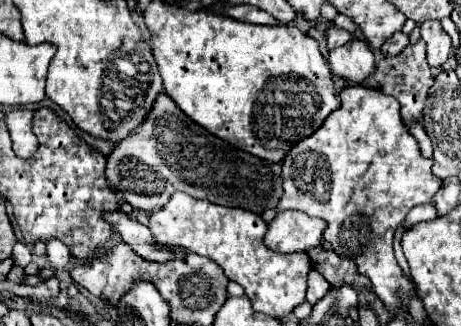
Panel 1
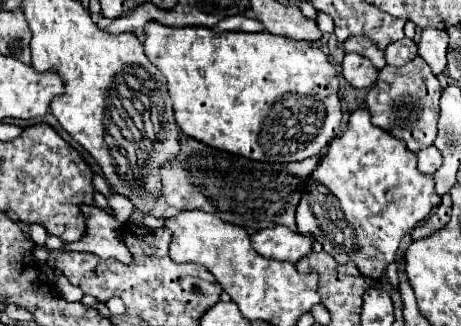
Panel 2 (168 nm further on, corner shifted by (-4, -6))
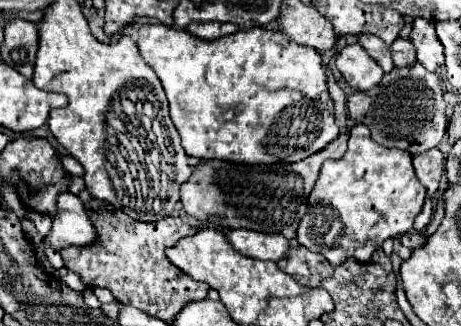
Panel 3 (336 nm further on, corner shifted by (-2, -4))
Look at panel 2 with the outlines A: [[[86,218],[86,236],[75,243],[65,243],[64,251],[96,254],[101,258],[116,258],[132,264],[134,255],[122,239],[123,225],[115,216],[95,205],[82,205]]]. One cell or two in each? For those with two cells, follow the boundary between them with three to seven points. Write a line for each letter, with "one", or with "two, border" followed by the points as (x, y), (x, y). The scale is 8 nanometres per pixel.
A: one

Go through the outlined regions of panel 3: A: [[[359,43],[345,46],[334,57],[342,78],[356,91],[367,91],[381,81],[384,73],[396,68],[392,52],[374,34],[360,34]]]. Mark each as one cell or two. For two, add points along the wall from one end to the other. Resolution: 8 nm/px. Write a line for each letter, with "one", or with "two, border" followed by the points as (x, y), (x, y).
A: two, border (358, 44), (371, 58), (384, 72)

